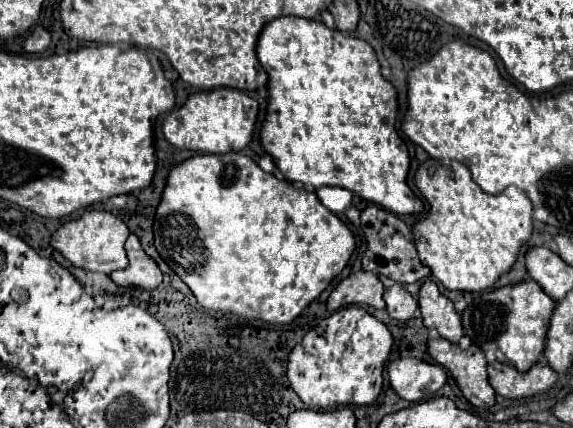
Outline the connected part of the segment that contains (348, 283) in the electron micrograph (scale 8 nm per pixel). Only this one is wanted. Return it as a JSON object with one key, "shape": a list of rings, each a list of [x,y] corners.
{"shape":[[[355,272],[341,280],[327,298],[327,310],[335,312],[341,306],[373,306],[385,308],[383,302],[383,284],[379,282],[377,274],[369,272]]]}

